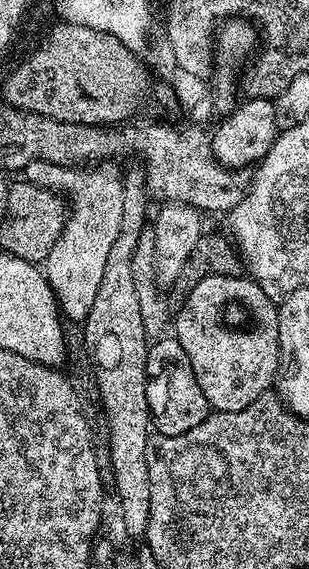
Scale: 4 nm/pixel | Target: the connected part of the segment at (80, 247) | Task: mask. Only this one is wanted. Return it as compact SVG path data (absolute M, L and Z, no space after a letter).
M32 161L22 170L23 180L32 181L47 189L55 189L63 195L70 208L68 222L64 225L58 243L54 243L54 251L50 251L46 262L48 284L56 292L56 299L61 314L69 322L83 323L90 315L90 307L94 307L94 295L98 295L98 287L102 283L102 271L106 267L106 258L110 255L110 247L114 239L118 239L118 227L122 227L122 191L124 183L121 174L104 167L73 167L71 165L55 165L49 161Z

